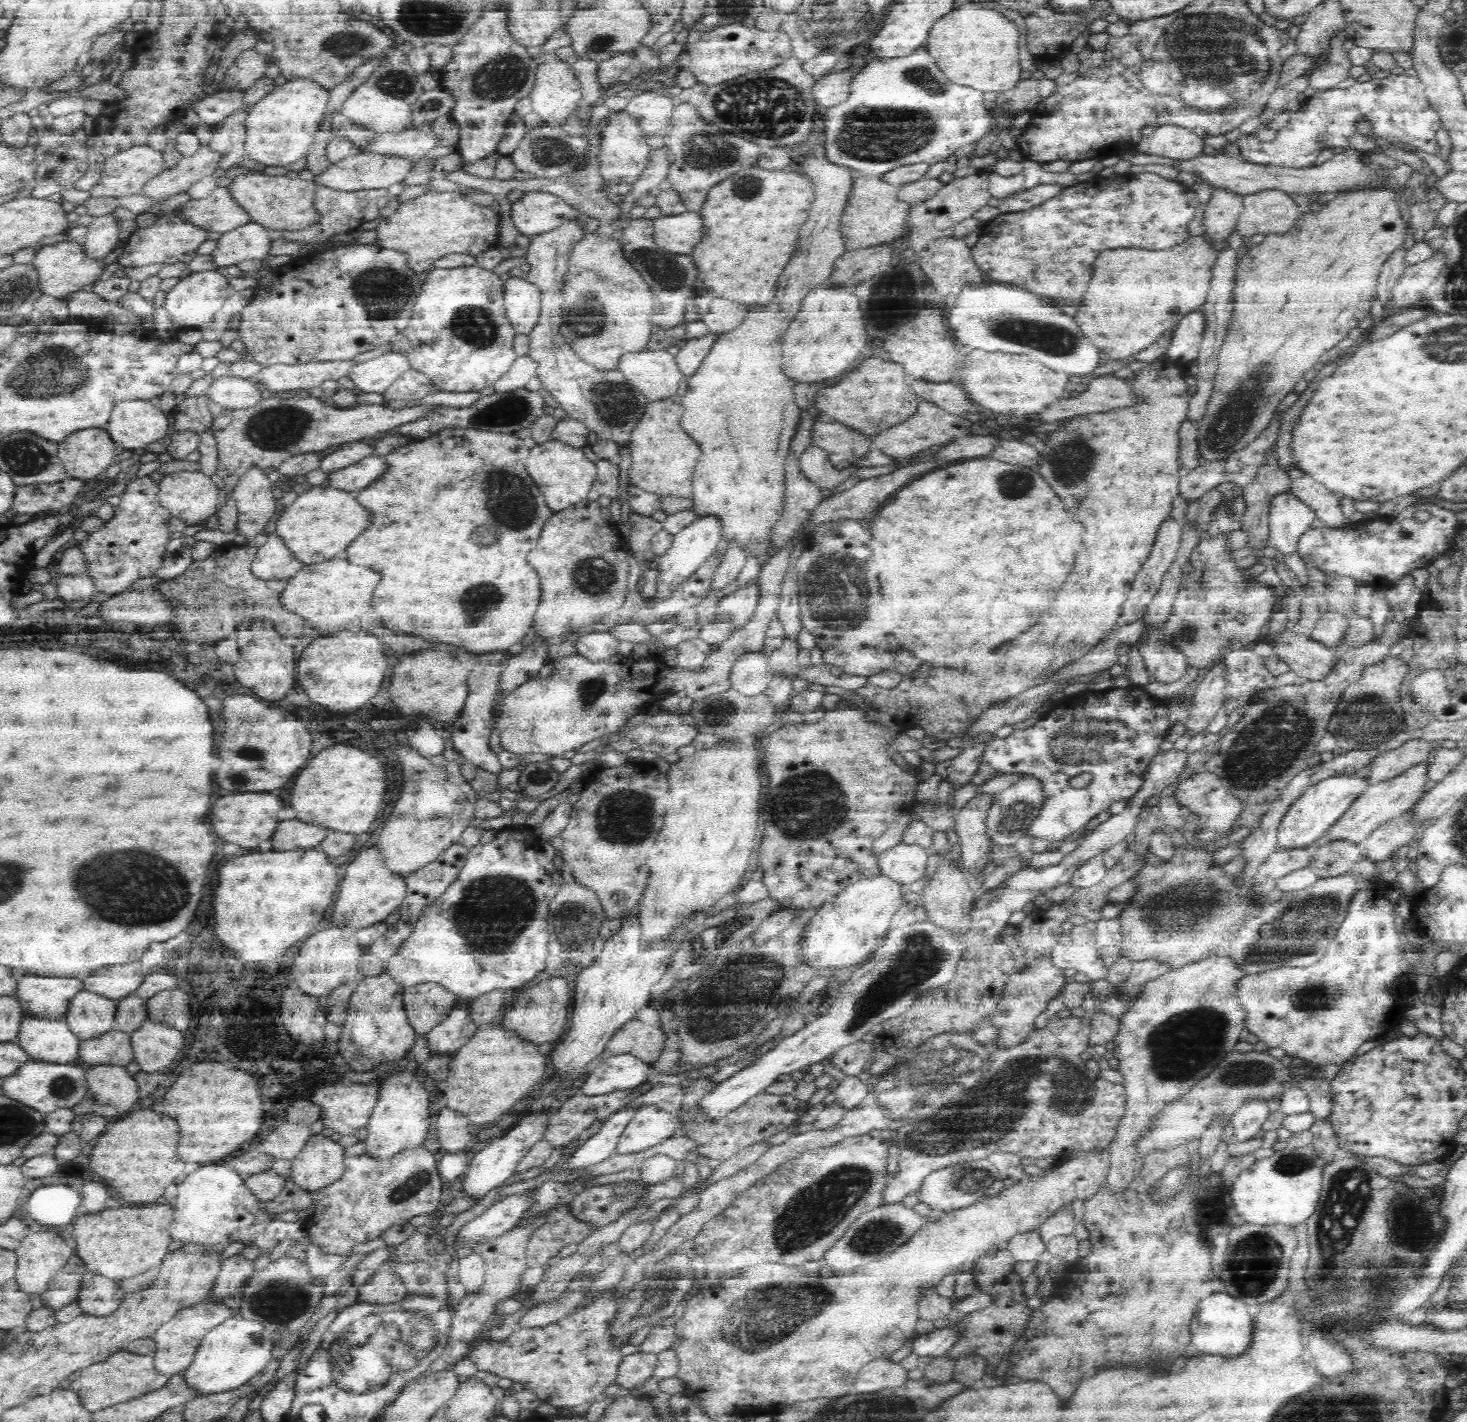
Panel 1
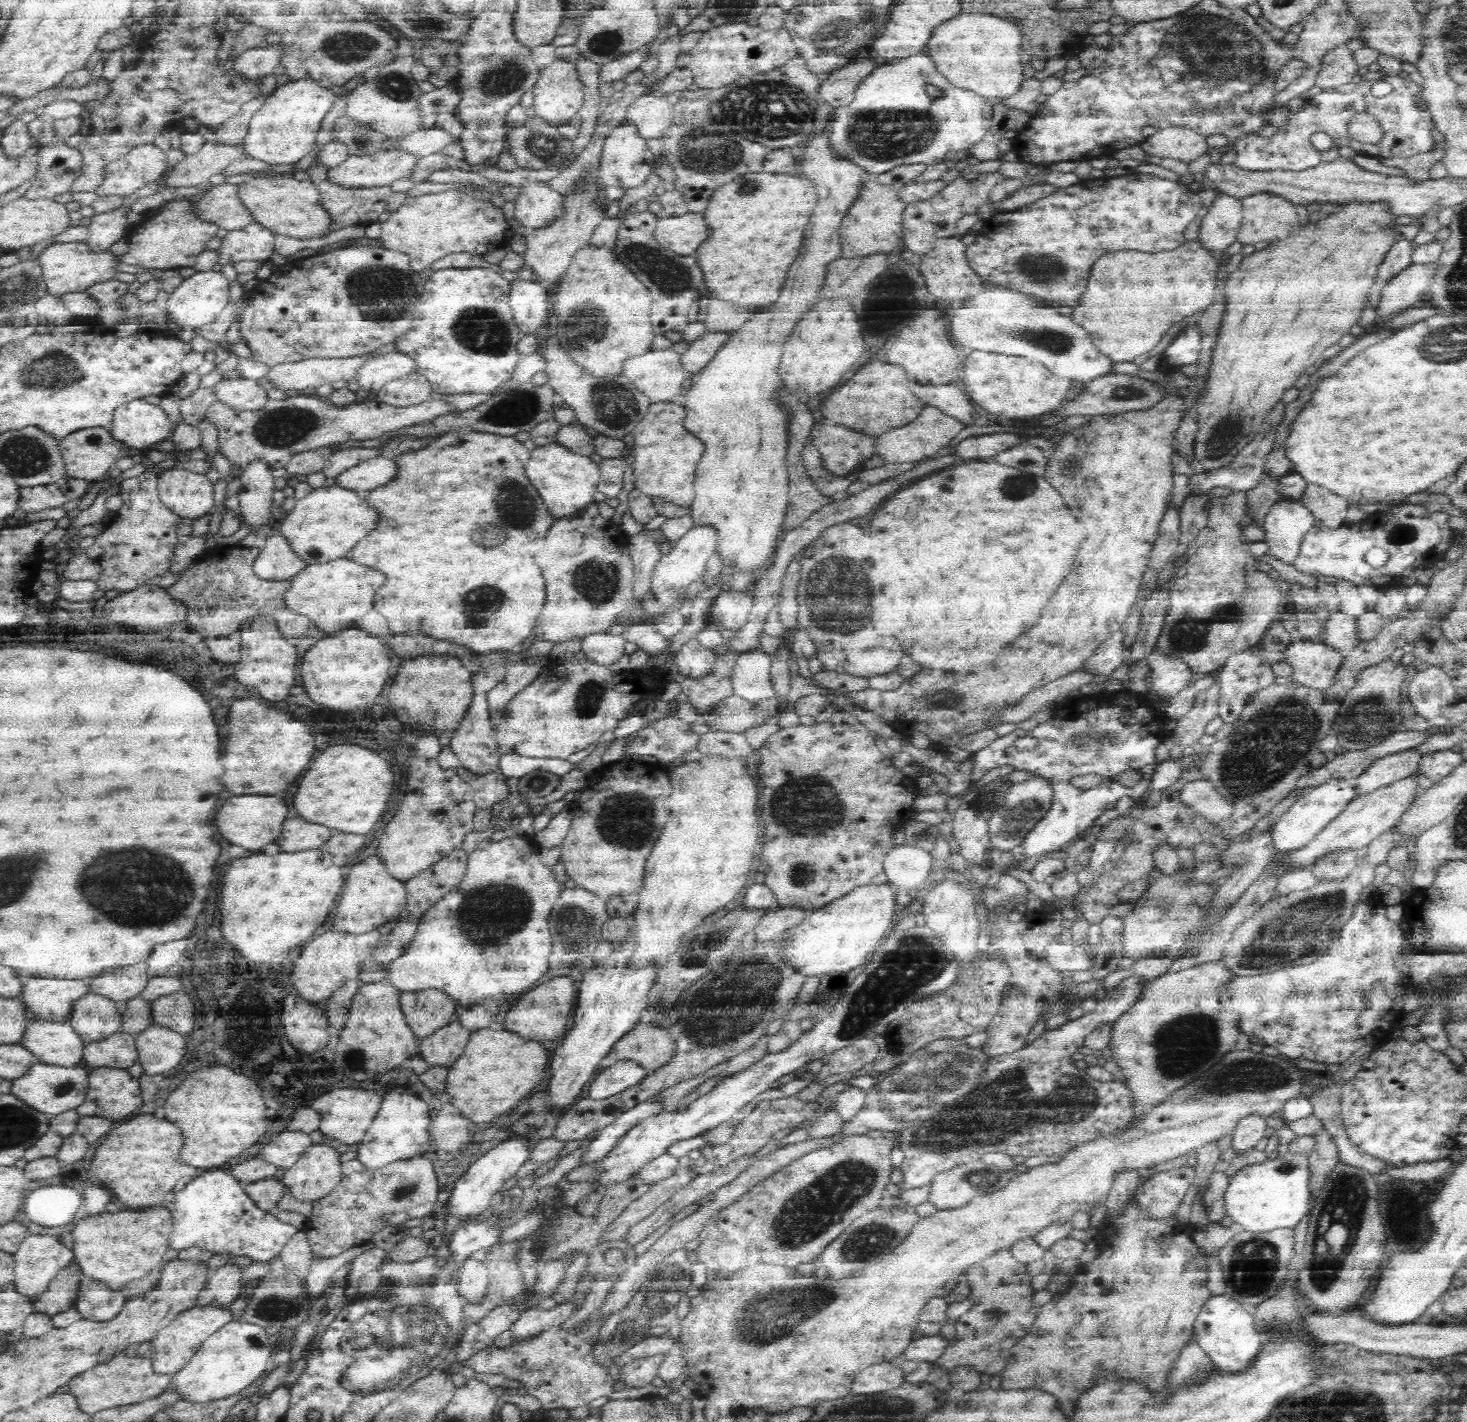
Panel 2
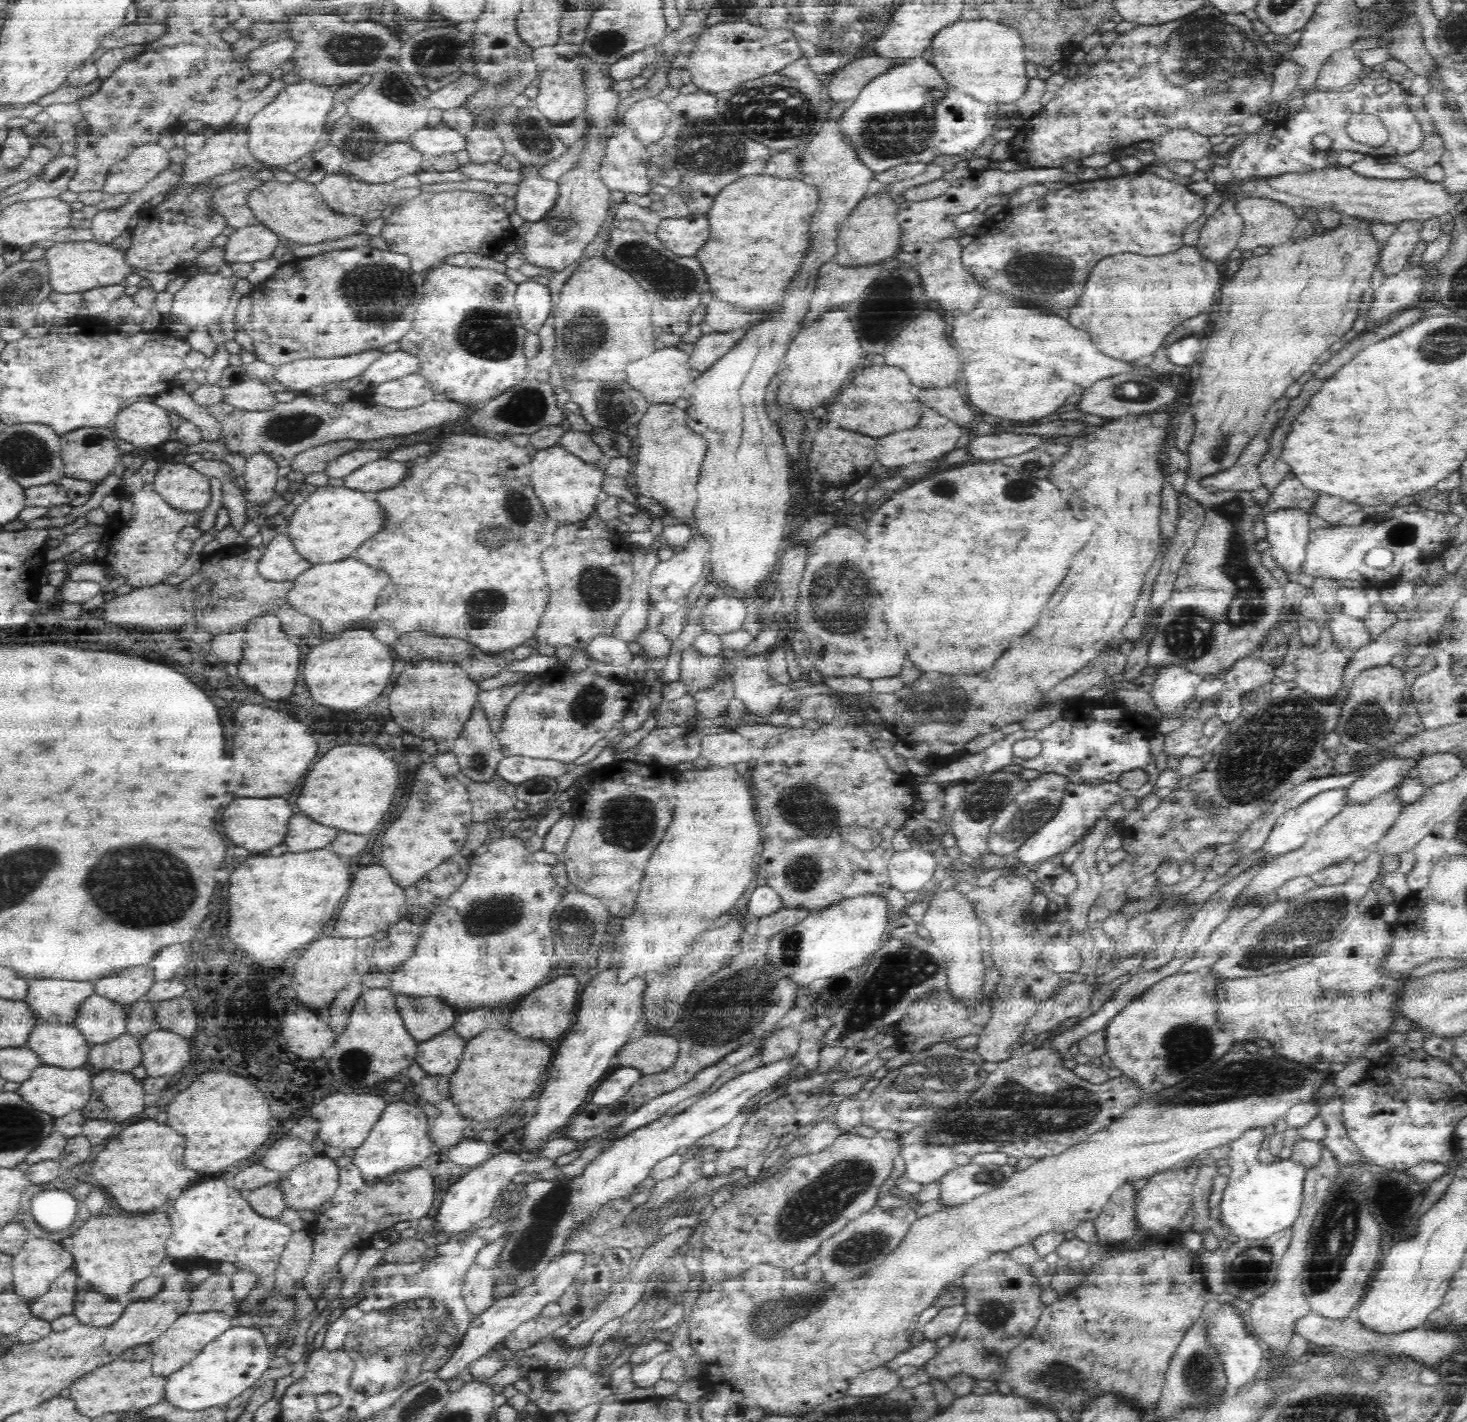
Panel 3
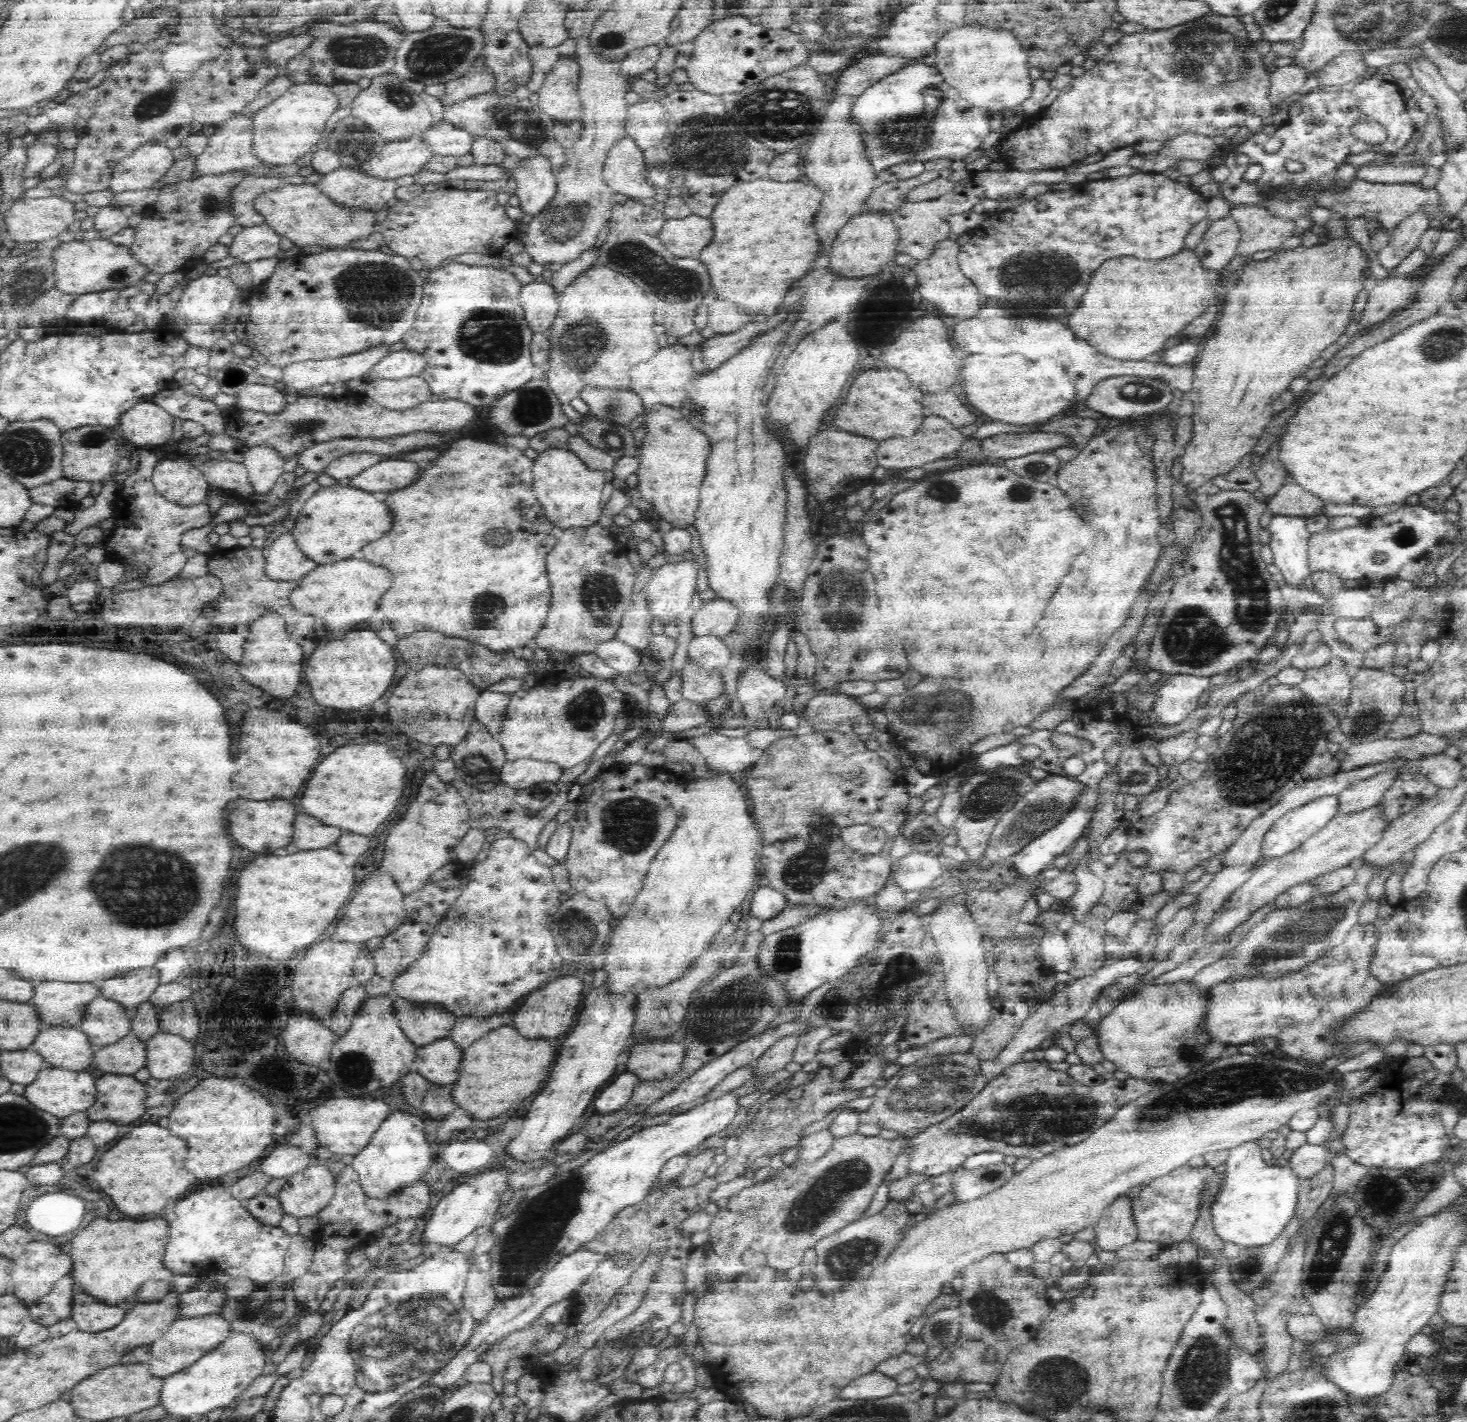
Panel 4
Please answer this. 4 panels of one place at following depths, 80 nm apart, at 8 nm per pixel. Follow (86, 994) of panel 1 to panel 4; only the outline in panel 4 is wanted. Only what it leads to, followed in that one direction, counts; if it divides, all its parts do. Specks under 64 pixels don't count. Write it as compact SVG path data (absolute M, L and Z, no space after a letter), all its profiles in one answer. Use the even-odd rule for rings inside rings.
M96 996L86 1004L78 1025L95 1048L120 1040L130 1033L130 1026L130 1011L102 996Z

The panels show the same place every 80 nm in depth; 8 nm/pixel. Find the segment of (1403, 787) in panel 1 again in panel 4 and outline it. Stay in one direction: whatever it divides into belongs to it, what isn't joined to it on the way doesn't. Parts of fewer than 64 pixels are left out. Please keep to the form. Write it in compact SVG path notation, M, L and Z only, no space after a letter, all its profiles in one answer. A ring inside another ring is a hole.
M1380 802L1368 808L1360 808L1354 812L1339 812L1329 820L1316 834L1313 834L1300 848L1288 852L1285 856L1269 858L1261 861L1252 870L1250 879L1231 894L1223 906L1222 914L1214 920L1208 929L1207 941L1222 938L1230 928L1246 921L1259 908L1272 902L1278 894L1303 881L1311 881L1316 876L1331 872L1340 866L1350 865L1357 857L1364 855L1382 838L1384 831L1392 822L1387 817L1385 806Z

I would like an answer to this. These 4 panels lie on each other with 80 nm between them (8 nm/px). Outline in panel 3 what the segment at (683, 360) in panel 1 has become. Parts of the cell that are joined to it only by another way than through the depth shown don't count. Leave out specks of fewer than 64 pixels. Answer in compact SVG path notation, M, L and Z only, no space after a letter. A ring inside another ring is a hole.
M744 328L725 333L702 334L688 353L688 367L694 375L705 372L742 334Z

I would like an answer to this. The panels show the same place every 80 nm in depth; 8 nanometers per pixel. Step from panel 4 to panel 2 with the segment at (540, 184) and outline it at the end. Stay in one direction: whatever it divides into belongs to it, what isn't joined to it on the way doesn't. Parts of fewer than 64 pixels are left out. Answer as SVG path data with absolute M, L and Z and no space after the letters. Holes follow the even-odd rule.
M526 184L521 186L521 193L514 200L514 221L530 230L530 232L546 228L554 224L564 213L567 213L565 212L564 201L565 198L562 195L547 188L544 184Z

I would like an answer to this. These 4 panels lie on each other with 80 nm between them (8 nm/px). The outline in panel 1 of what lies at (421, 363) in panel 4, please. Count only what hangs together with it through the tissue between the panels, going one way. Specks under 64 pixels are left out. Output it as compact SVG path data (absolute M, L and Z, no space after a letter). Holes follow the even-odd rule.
M391 350L361 364L354 364L345 381L364 393L383 395L410 368L404 356Z

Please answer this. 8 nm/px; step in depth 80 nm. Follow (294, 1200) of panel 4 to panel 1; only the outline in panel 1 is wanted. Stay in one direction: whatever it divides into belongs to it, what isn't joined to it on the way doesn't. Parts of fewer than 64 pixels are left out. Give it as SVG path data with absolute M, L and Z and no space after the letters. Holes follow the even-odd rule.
M324 1134L308 1137L304 1148L293 1158L291 1177L302 1189L311 1192L338 1180L345 1169L346 1152L340 1141Z

